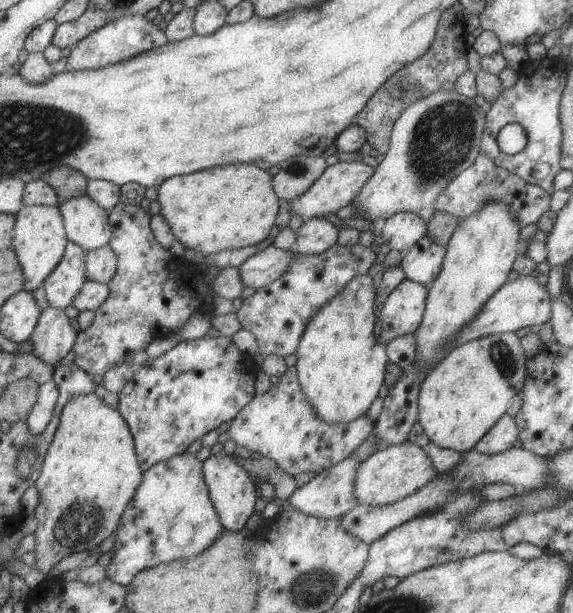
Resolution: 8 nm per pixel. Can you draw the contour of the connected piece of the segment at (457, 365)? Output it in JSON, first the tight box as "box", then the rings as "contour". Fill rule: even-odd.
{"box":[417,332,525,453],"contour":[[[513,332],[496,333],[465,342],[442,357],[419,384],[417,397],[417,421],[430,442],[459,453],[472,449],[480,437],[506,412],[512,404],[512,396],[523,388],[525,361],[520,339]]]}

